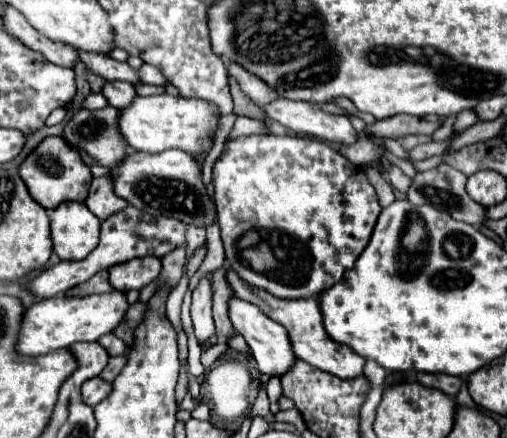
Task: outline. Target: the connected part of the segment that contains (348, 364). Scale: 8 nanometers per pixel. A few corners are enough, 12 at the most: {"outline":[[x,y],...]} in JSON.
{"outline":[[227,271],[235,295],[289,331],[297,359],[339,379],[365,359],[323,329],[317,299],[277,299]]}

